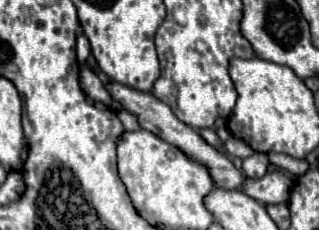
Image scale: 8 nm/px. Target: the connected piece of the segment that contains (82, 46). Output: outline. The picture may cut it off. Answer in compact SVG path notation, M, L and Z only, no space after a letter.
M79 34L79 36L77 36L77 60L83 64L83 62L89 58L89 54L91 54L91 50L89 50L89 40L87 40L83 34Z

